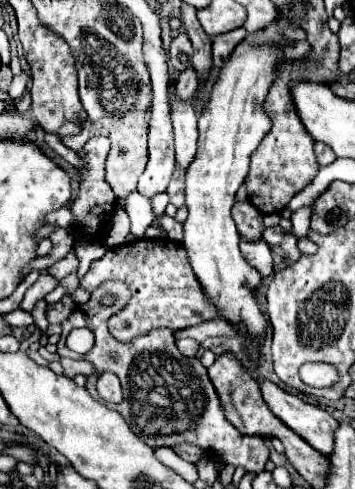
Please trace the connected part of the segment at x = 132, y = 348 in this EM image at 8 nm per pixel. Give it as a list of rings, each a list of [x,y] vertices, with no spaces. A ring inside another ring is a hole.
[[[105,282],[99,286],[99,290],[93,292],[91,300],[87,304],[81,304],[75,308],[75,312],[63,322],[63,334],[57,344],[57,352],[61,356],[77,358],[75,352],[71,352],[65,346],[65,338],[73,328],[89,328],[95,334],[95,346],[87,358],[95,364],[97,372],[87,378],[85,388],[89,394],[99,400],[97,396],[97,378],[101,372],[115,372],[123,386],[123,404],[113,406],[117,412],[125,418],[129,428],[151,448],[167,446],[173,448],[177,444],[195,444],[201,450],[213,450],[215,456],[219,456],[225,464],[231,464],[235,468],[245,468],[245,472],[261,472],[265,468],[265,462],[269,458],[269,448],[261,436],[247,436],[241,434],[227,418],[223,404],[219,400],[219,394],[209,380],[209,374],[205,366],[197,358],[185,358],[179,354],[173,338],[173,330],[151,330],[151,334],[145,334],[143,338],[133,338],[131,342],[119,342],[115,340],[107,330],[107,318],[115,312],[115,304],[111,308],[105,308],[99,302],[99,296],[111,294],[115,300],[129,298],[125,292],[127,286],[123,282]],[[109,354],[117,356],[119,360],[111,360]]]

